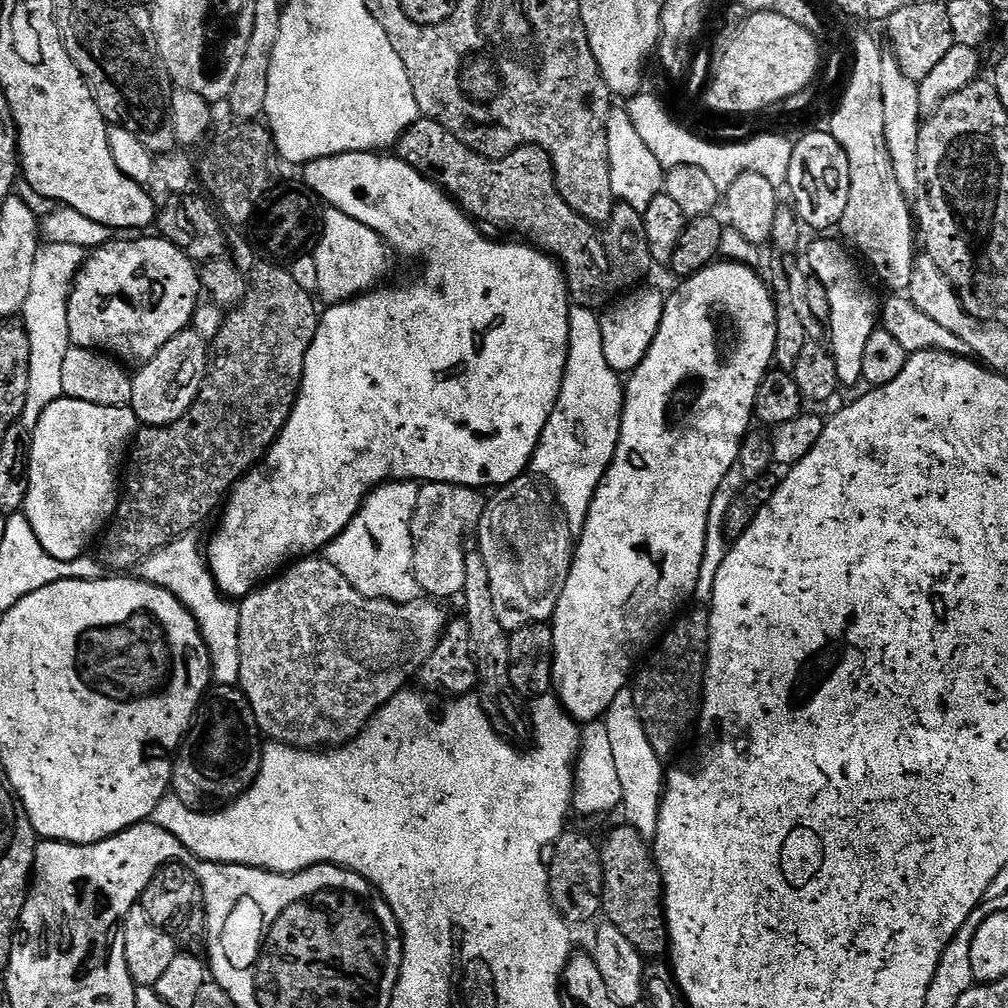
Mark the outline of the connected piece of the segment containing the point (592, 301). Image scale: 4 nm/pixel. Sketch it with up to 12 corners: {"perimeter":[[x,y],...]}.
{"perimeter":[[421,118],[394,152],[477,225],[559,262],[607,309],[653,271],[643,215],[570,210],[550,154],[501,160]]}

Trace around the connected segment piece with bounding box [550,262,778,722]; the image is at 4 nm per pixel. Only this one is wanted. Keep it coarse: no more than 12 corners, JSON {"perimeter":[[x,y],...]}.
{"perimeter":[[717,262],[665,299],[550,621],[596,722],[696,595],[776,359]]}

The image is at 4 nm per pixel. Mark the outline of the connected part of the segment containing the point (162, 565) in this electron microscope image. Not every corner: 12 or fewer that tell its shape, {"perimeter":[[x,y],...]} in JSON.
{"perimeter":[[196,534],[142,561],[208,646],[213,683],[241,676],[239,605],[224,596]]}

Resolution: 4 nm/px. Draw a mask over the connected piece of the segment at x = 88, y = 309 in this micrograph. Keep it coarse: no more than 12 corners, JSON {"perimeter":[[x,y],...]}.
{"perimeter":[[113,238],[69,294],[72,344],[145,364],[192,323],[197,265]]}

